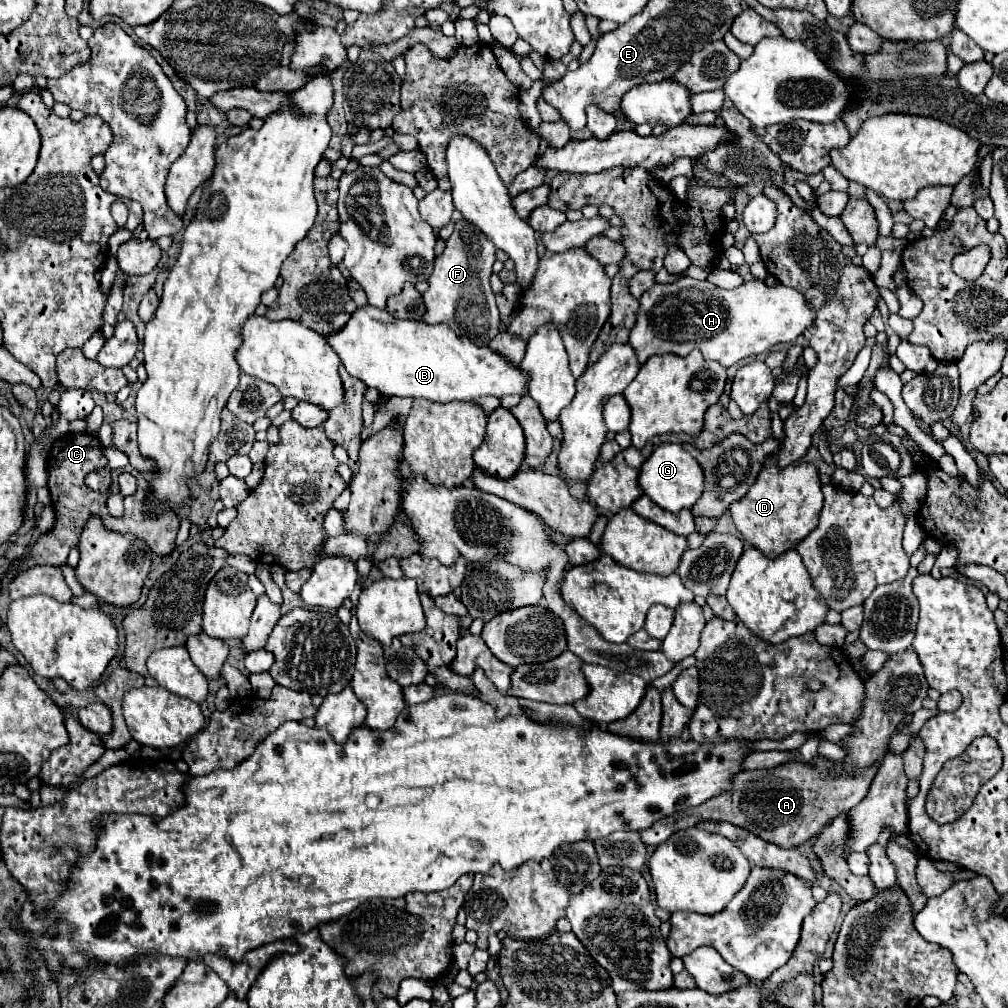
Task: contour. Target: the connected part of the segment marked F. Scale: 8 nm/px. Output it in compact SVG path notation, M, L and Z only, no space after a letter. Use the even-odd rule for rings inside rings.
M457 224L455 232L447 240L443 254L435 260L435 270L429 276L429 290L423 294L427 312L423 320L427 324L445 324L455 334L469 336L473 342L487 346L501 326L499 310L495 304L495 296L491 292L491 266L495 262L497 248L481 230L473 228L471 224ZM463 232L473 234L473 242L463 242Z

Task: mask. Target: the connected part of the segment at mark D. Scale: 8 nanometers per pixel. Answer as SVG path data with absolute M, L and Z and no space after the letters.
M765 460L765 466L753 488L739 502L733 502L729 512L747 544L755 546L769 558L777 558L785 550L795 548L797 542L815 530L821 506L823 492L817 468L813 464L789 464L787 468L779 470L773 460Z

